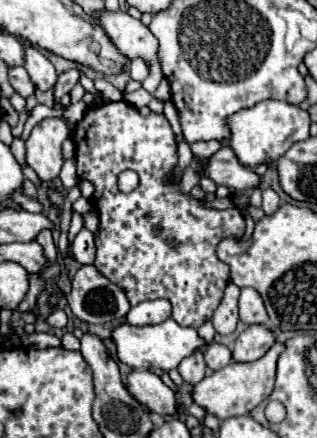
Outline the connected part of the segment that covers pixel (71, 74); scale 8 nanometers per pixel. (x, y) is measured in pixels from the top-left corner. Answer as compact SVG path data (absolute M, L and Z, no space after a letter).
M68 70L68 72L64 72L64 74L58 76L58 82L54 86L54 98L56 98L56 102L78 84L80 74L82 74L80 70Z

